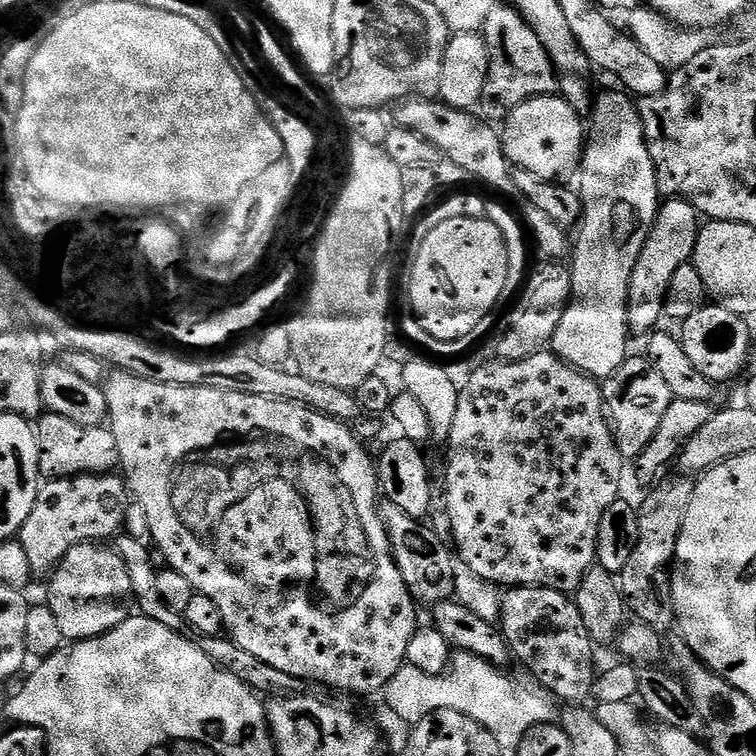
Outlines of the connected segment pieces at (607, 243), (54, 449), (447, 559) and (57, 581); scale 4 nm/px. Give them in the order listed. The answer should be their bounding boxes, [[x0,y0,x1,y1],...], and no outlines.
[[550,91,662,378],[35,412,120,481],[380,500,458,606],[46,543,130,641]]

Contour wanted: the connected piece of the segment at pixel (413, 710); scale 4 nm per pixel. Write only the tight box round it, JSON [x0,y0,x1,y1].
[382,652,553,754]

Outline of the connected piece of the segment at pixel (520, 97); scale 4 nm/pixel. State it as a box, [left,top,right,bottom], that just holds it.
[478,6,557,122]

